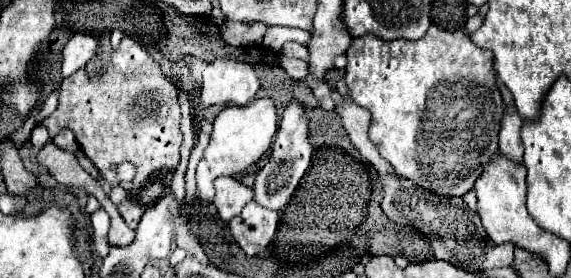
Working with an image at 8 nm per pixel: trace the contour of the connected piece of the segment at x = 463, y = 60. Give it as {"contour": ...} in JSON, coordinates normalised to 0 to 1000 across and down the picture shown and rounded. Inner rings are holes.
{"contour":[[[762,86],[727,151],[678,151],[653,122],[618,144],[608,187],[608,317],[618,367],[650,403],[650,504],[699,633],[776,705],[811,705],[828,683],[828,662],[842,633],[846,604],[874,547],[870,496],[884,396],[860,209],[863,194],[835,173],[814,115],[786,115]]]}

